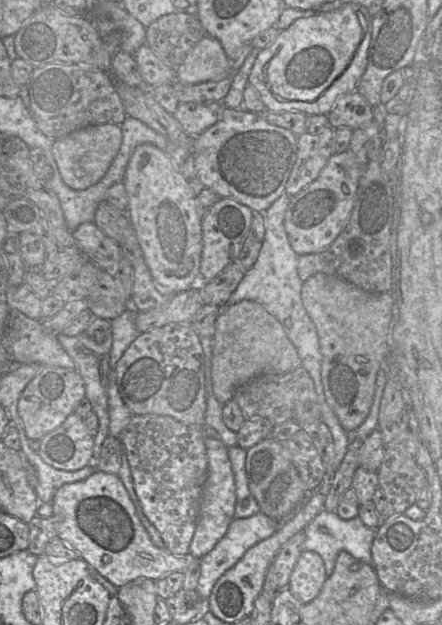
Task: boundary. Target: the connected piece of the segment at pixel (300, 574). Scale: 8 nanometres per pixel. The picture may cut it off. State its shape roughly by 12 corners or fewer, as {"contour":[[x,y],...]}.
{"contour":[[303,550],[288,587],[302,604],[327,578],[321,556]]}

